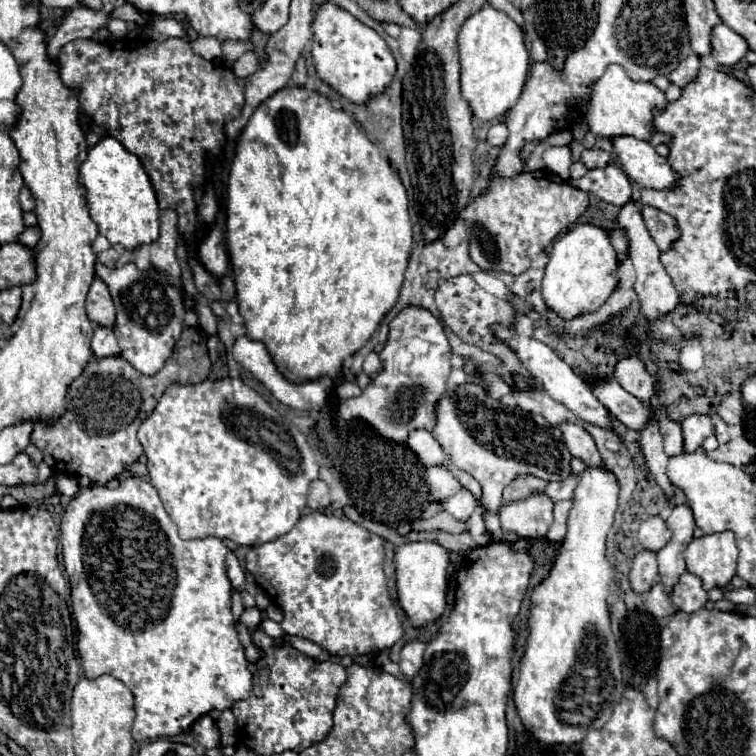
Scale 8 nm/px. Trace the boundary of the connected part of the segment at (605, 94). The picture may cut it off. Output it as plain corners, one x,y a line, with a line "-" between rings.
610,65
604,77
600,77
592,89
592,99
584,111
584,117
588,121
590,131
596,137
612,139
630,135
642,141
650,141
654,135
654,125
652,125
654,109
664,111
666,105
668,105
666,95
652,83
636,83
630,77
626,77
626,71
620,65

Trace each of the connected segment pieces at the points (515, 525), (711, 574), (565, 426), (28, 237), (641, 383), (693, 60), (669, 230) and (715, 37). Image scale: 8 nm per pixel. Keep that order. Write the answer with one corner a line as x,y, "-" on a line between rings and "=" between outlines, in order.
532,493
522,501
504,503
498,509
498,517
504,531
514,531
526,539
544,537
552,525
554,501
544,493
=
732,531
694,539
684,553
686,569
702,579
704,589
726,587
736,575
738,547
=
568,421
560,423
560,431
562,431
562,441
568,447
568,451
582,459
588,467
600,467
602,459
600,453
596,449
594,437
582,427
582,425
572,425
=
34,227
24,229
24,233
20,233
20,237
18,237
18,241
28,249
32,249
38,243
38,239
40,239
40,231
36,231
=
626,357
616,363
614,379
634,397
638,397
644,405
650,405
650,397
654,393
654,379
644,369
644,363
638,357
=
690,55
688,59
684,59
678,69
674,69
670,75
668,75
668,81
670,83
676,83
678,87
684,87
688,83
692,83
696,79
696,73
700,71
700,59
696,55
=
644,205
642,207
642,217
644,217
644,223
648,227
650,237
656,241
656,245
662,253
672,249
674,241
680,239
680,229
678,229
676,219
672,215
668,215
668,213
664,213
656,207
=
720,23
712,29
712,57
724,67
736,65
748,53
748,43
732,31
728,25

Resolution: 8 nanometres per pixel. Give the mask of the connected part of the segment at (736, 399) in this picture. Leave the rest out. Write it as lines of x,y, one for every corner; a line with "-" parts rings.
726,393
718,405
718,415
728,423
728,425
734,425
734,423
740,423
742,419
742,401
738,393

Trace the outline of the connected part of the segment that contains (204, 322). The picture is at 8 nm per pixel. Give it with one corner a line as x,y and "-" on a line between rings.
202,303
202,305
198,307
198,315
200,315
200,325
202,325
202,329
204,329
208,335
214,335
218,321
216,321
212,309
210,309
206,303

